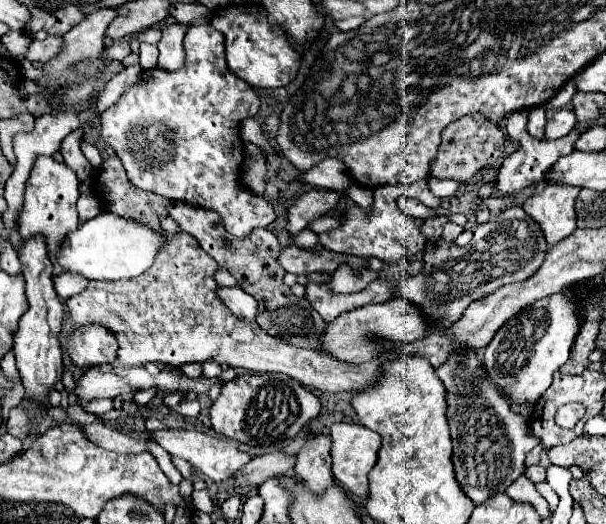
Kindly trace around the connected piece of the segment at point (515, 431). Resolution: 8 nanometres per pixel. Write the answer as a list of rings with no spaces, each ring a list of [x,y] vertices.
[[[464,349],[464,353],[458,351],[438,367],[436,373],[448,391],[448,423],[452,429],[452,463],[456,479],[464,493],[478,505],[488,497],[506,491],[506,487],[524,473],[524,457],[540,441],[530,433],[528,419],[514,413],[510,405],[498,397],[494,383],[480,377],[478,365],[482,365],[482,361],[474,355],[476,351],[472,349]]]

